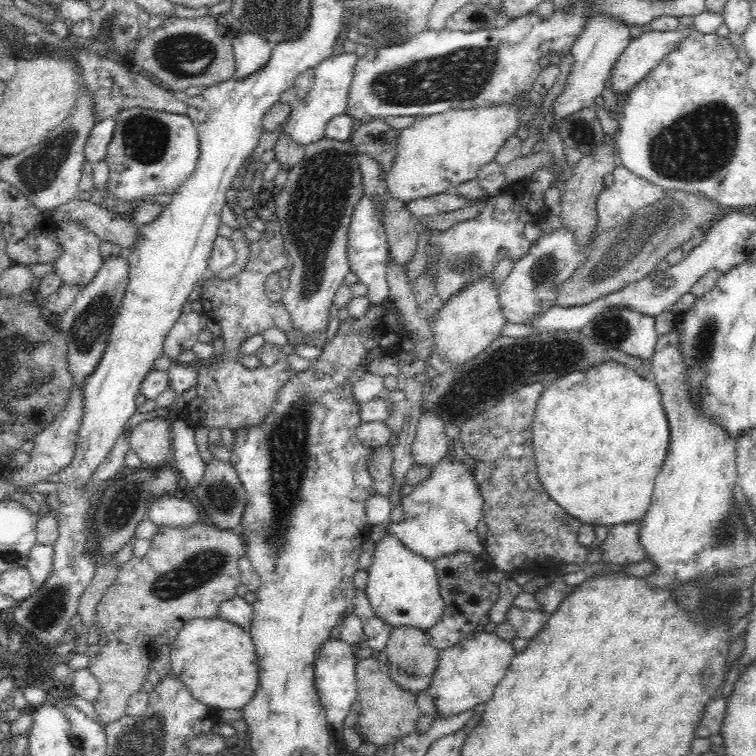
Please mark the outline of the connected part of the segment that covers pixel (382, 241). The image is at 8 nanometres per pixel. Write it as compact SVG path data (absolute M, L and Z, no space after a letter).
M364 194L359 200L348 229L347 257L350 270L357 276L357 280L366 284L367 297L370 302L384 302L388 298L389 286L386 280L387 263L389 260L389 244L387 234L383 228L381 214L378 213L372 198Z

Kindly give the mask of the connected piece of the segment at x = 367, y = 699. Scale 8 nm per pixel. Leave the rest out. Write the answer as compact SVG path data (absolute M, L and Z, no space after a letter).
M367 657L356 662L355 666L358 698L361 709L357 715L357 725L363 728L366 742L372 744L392 744L398 738L416 731L416 720L421 712L416 705L417 696L392 680L388 667L382 666L377 657Z

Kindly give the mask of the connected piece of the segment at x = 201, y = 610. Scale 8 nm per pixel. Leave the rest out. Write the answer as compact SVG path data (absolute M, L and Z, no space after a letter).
M196 522L188 528L172 528L160 524L151 539L147 554L139 558L133 556L123 564L116 574L115 582L98 603L96 620L102 627L104 641L99 653L90 656L87 665L99 682L99 694L93 707L102 729L105 730L107 724L126 716L131 695L147 688L146 674L154 664L158 646L172 645L180 630L194 618L219 617L219 604L237 596L237 586L241 584L238 562L246 555L246 550L244 537L240 538L230 530L215 525Z

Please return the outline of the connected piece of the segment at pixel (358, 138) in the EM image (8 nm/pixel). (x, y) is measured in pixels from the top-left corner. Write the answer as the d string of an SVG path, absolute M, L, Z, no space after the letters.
M376 117L366 124L357 125L348 142L358 153L364 153L378 161L385 176L392 168L399 138L400 130Z

